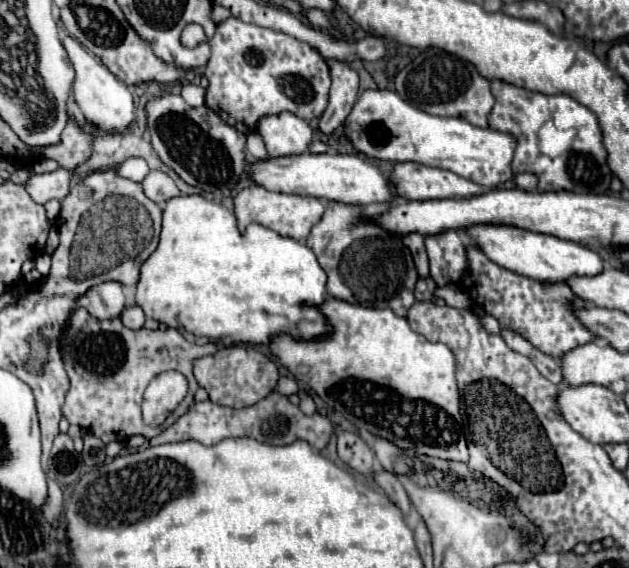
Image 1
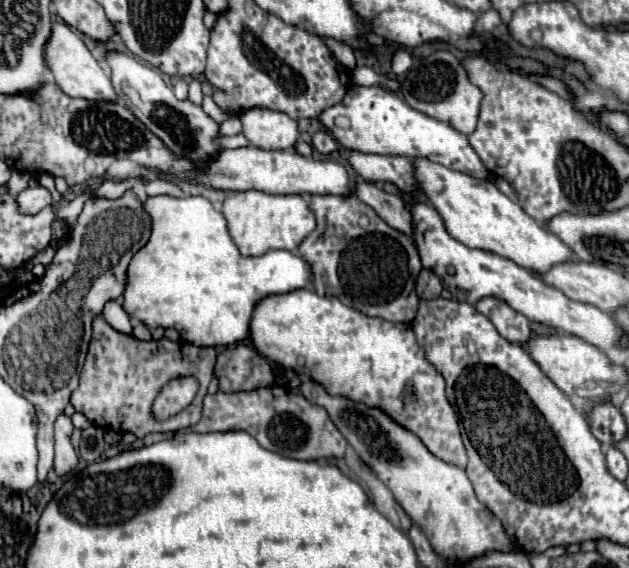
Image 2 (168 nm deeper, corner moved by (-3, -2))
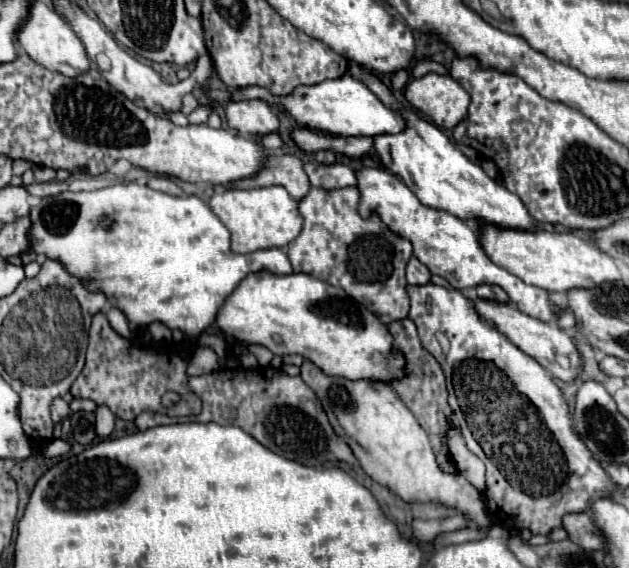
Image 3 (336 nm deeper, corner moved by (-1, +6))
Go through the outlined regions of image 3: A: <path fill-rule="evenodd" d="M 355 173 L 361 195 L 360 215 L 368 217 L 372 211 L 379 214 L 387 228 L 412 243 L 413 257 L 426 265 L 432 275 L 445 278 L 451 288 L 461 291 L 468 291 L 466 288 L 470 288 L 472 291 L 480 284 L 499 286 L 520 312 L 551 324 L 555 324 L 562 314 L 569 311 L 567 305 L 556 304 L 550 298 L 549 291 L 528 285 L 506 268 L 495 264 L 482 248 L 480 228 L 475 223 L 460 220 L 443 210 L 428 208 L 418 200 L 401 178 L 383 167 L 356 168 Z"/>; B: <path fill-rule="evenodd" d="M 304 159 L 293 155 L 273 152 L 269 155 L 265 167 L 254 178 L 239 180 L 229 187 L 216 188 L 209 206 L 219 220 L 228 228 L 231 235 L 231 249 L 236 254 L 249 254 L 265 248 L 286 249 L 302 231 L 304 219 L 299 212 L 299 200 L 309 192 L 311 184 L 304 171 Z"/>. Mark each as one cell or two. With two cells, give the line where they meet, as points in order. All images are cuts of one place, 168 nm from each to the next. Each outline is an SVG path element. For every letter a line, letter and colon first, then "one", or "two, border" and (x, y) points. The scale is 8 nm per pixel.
A: one
B: two, border (230, 186), (249, 188), (279, 184), (298, 201)

